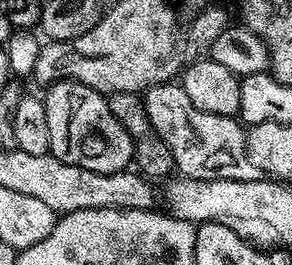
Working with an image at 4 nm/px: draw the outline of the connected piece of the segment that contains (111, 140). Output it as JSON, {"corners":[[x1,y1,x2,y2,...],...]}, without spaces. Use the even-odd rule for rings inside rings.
{"corners":[[62,79,55,84,47,85,42,99,46,106,46,122,50,129,49,153,64,164,73,164,82,170,94,170,98,174,114,174,125,171,133,163,133,138,127,133,118,118,111,113,107,99,89,85,80,84,76,80]]}

